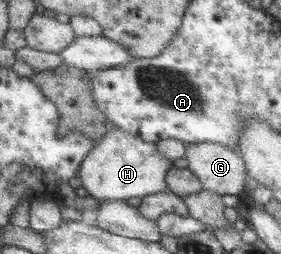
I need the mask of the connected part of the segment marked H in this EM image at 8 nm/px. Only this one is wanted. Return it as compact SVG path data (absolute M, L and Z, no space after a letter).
M118 127L90 152L79 177L90 196L101 201L127 201L137 196L146 201L149 195L171 191L168 174L173 168L173 161L162 154L155 142L147 142L139 135Z

